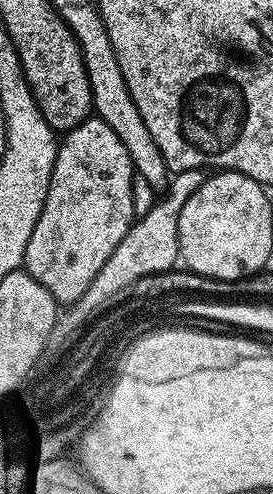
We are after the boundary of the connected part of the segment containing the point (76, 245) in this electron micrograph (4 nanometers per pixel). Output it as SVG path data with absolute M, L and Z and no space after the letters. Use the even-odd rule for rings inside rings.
M88 118L72 132L66 133L64 140L67 141L64 144L62 141L55 153L49 194L41 218L37 218L37 226L33 226L33 234L29 234L29 246L25 246L23 268L49 292L56 305L70 306L79 301L85 290L89 290L89 282L101 274L101 266L109 262L109 254L117 250L121 238L125 238L136 219L131 193L131 183L136 175L121 138L113 134L104 120Z

